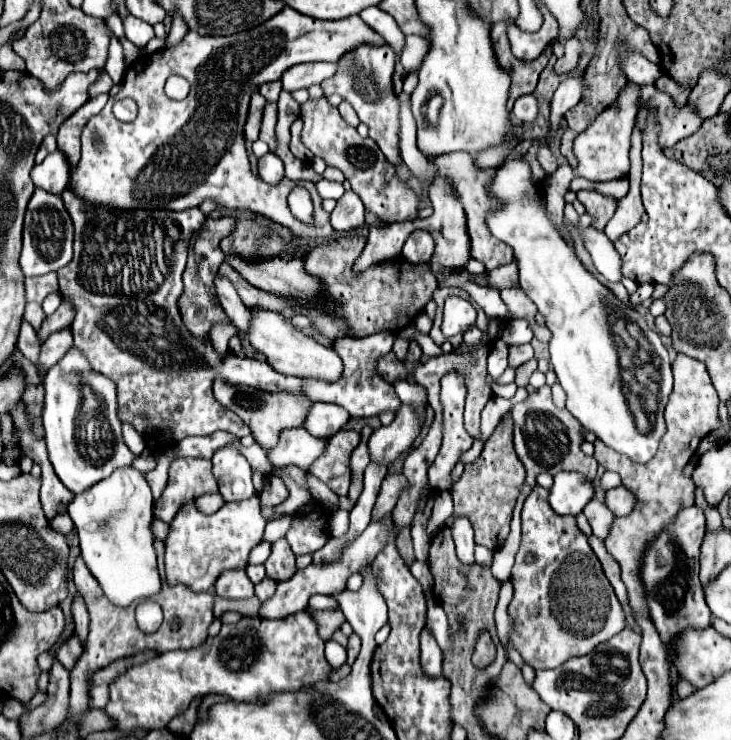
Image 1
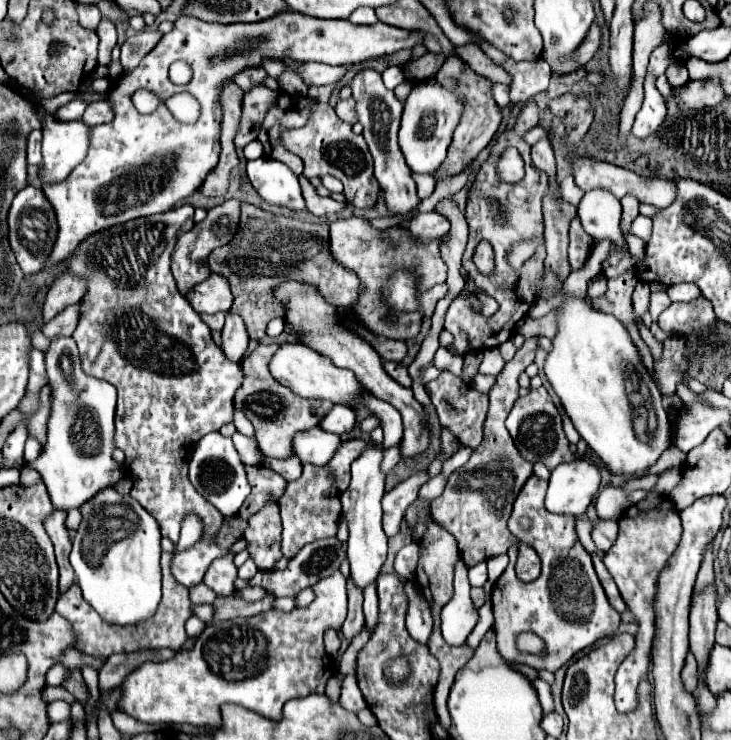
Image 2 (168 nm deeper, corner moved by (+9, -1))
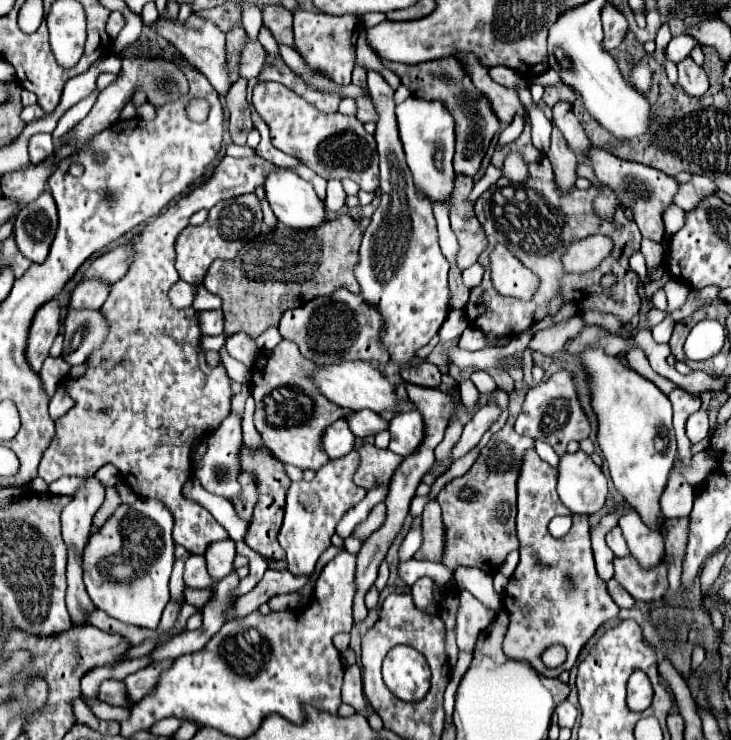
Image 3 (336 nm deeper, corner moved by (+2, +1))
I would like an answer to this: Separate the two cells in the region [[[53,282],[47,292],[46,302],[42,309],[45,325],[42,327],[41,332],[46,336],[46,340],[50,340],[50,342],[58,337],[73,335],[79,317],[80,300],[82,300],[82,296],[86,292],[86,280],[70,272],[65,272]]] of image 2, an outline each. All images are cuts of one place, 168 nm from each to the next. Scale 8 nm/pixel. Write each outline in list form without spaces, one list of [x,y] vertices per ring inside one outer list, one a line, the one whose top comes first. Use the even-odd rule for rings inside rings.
[[[65,272],[53,282],[42,309],[44,324],[61,313],[65,307],[80,304],[82,296],[86,292],[86,280],[70,272]]]
[[[80,304],[69,305],[65,307],[61,313],[53,317],[51,321],[45,323],[42,327],[42,334],[46,336],[46,340],[50,342],[58,337],[70,337],[73,335],[79,317]]]

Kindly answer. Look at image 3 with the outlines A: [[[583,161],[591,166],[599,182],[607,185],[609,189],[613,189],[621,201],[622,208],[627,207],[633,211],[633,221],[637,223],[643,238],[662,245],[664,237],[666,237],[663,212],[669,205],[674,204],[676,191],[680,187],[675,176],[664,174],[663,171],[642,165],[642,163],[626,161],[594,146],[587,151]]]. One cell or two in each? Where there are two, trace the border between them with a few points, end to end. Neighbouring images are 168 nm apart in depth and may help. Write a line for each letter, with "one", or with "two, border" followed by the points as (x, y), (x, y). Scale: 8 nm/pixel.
A: one

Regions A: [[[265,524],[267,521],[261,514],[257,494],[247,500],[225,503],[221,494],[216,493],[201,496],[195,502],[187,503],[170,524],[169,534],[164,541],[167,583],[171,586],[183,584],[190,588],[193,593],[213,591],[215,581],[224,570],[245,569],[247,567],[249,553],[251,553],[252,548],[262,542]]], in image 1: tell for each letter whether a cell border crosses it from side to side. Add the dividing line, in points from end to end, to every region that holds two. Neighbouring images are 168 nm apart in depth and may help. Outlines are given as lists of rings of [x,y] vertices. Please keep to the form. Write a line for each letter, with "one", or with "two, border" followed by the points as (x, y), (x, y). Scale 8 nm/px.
A: two, border (195, 502), (195, 507), (205, 514), (213, 513), (225, 503)

